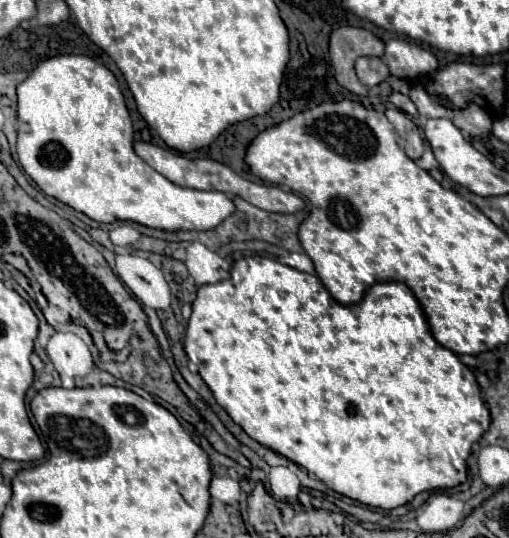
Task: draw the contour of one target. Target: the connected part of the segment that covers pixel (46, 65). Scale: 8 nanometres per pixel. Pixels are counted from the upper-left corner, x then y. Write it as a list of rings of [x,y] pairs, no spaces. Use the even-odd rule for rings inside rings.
[[[56,55],[50,57],[16,87],[18,95],[18,141],[16,153],[22,169],[30,179],[50,197],[70,205],[72,209],[86,213],[100,223],[134,221],[146,227],[164,231],[178,229],[214,229],[232,211],[232,199],[222,191],[198,191],[174,185],[164,175],[144,163],[132,149],[134,129],[124,107],[116,77],[93,57],[86,55]]]

